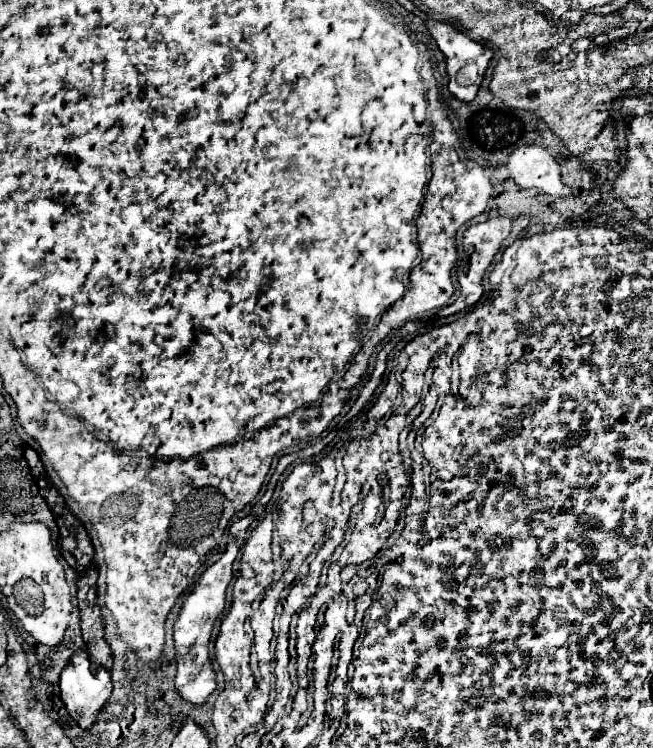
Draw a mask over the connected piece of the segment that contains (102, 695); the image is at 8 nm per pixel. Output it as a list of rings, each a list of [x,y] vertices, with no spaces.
[[[77,652],[69,666],[61,672],[61,682],[59,682],[59,688],[61,688],[61,700],[65,702],[71,718],[75,724],[79,724],[83,730],[91,730],[91,726],[97,722],[97,714],[99,710],[107,704],[109,696],[111,696],[111,690],[113,690],[113,684],[111,684],[111,674],[103,668],[97,668],[97,672],[93,674],[91,670],[91,658],[85,656],[85,652]]]

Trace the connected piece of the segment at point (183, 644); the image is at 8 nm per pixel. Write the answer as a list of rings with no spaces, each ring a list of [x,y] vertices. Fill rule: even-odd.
[[[249,514],[243,520],[237,520],[235,524],[231,524],[229,528],[229,540],[227,540],[227,550],[225,554],[219,558],[219,562],[215,562],[213,566],[209,566],[203,576],[197,580],[195,588],[187,594],[181,612],[179,612],[179,620],[175,622],[173,630],[175,630],[175,650],[177,650],[177,676],[175,676],[175,688],[179,692],[179,696],[189,702],[189,704],[205,704],[205,700],[213,694],[213,690],[217,688],[217,680],[215,680],[215,670],[211,666],[211,658],[209,658],[209,638],[211,638],[211,630],[215,620],[221,616],[223,608],[225,608],[225,590],[233,578],[233,562],[239,554],[239,548],[245,544],[245,536],[247,536],[247,528],[249,524],[255,520],[253,514]]]

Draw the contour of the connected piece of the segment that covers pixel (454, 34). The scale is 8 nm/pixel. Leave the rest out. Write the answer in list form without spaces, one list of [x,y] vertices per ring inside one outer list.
[[[429,22],[429,32],[431,37],[435,38],[439,50],[447,58],[447,74],[449,74],[449,80],[451,80],[449,82],[451,94],[455,94],[463,102],[471,102],[479,92],[479,86],[483,82],[489,60],[493,58],[493,50],[475,42],[475,40],[471,40],[471,38],[467,38],[463,32],[455,30],[451,24],[445,24],[445,22]]]

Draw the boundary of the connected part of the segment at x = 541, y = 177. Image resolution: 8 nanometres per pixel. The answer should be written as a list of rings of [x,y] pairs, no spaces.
[[[521,146],[509,156],[511,178],[521,188],[537,188],[549,196],[571,196],[571,188],[561,182],[557,160],[541,146]]]

